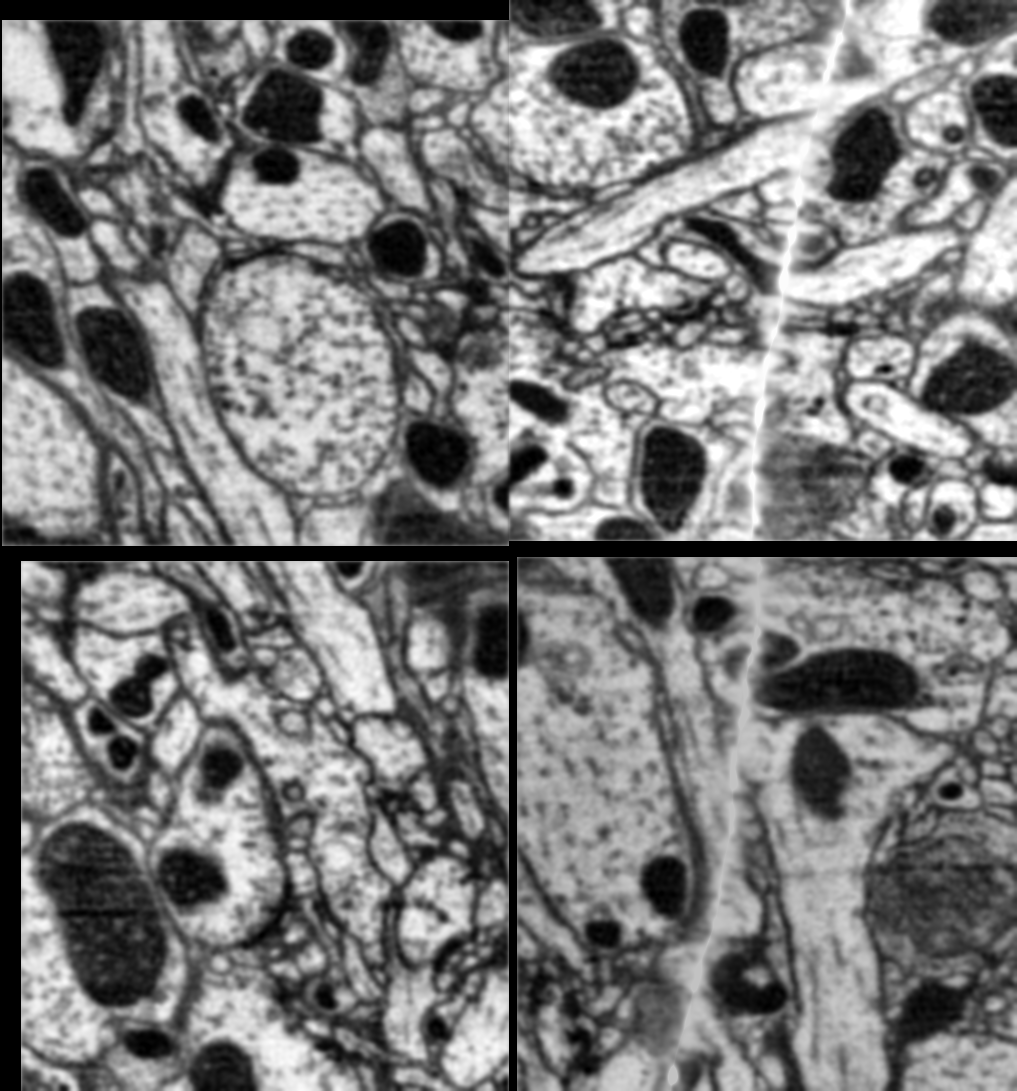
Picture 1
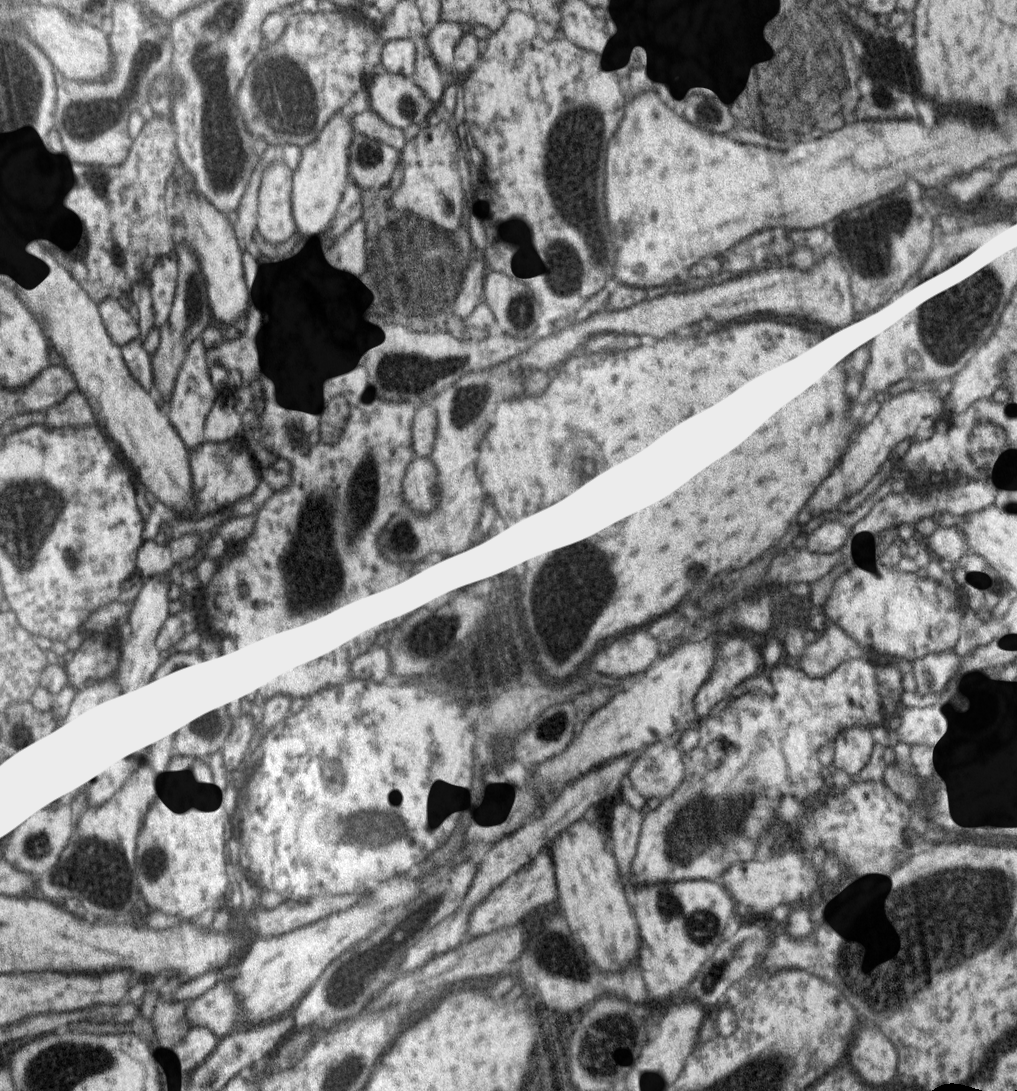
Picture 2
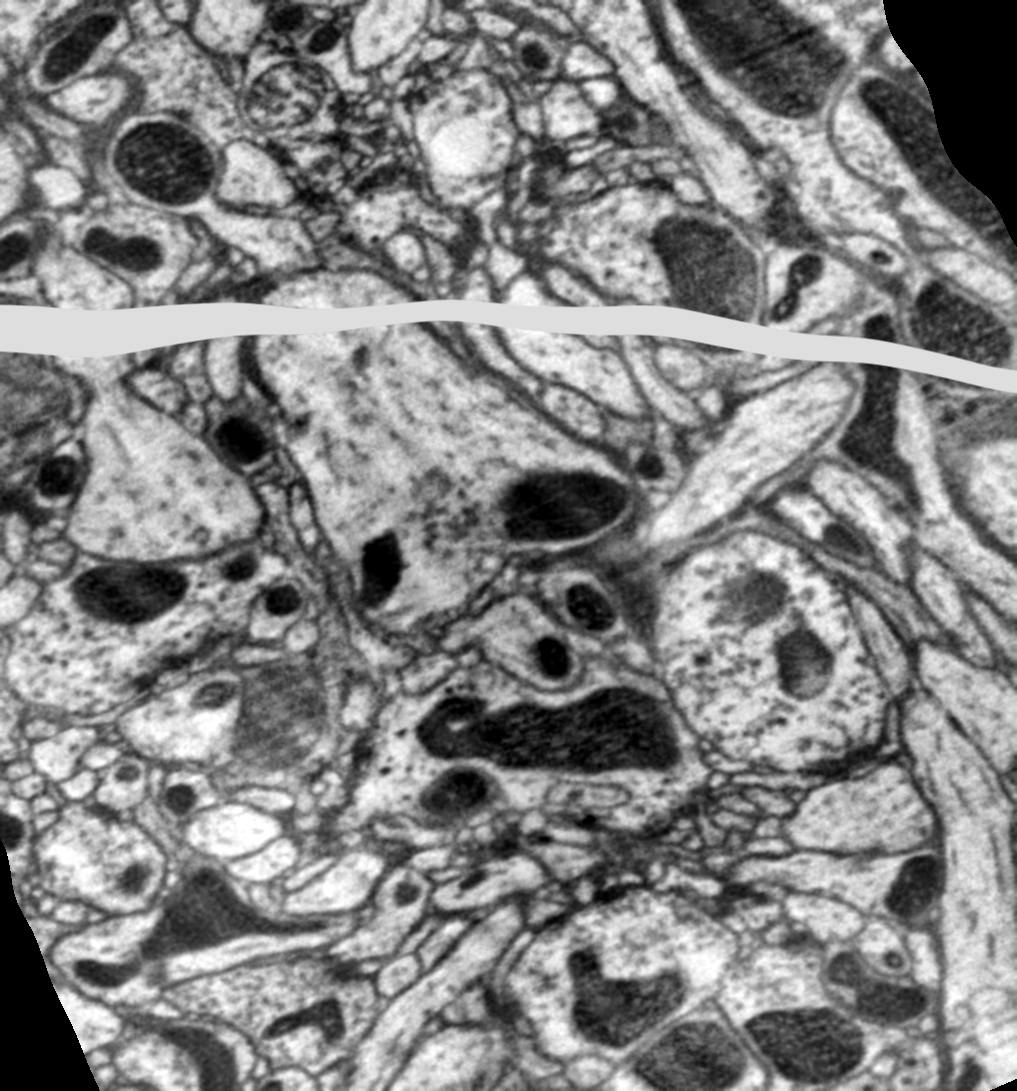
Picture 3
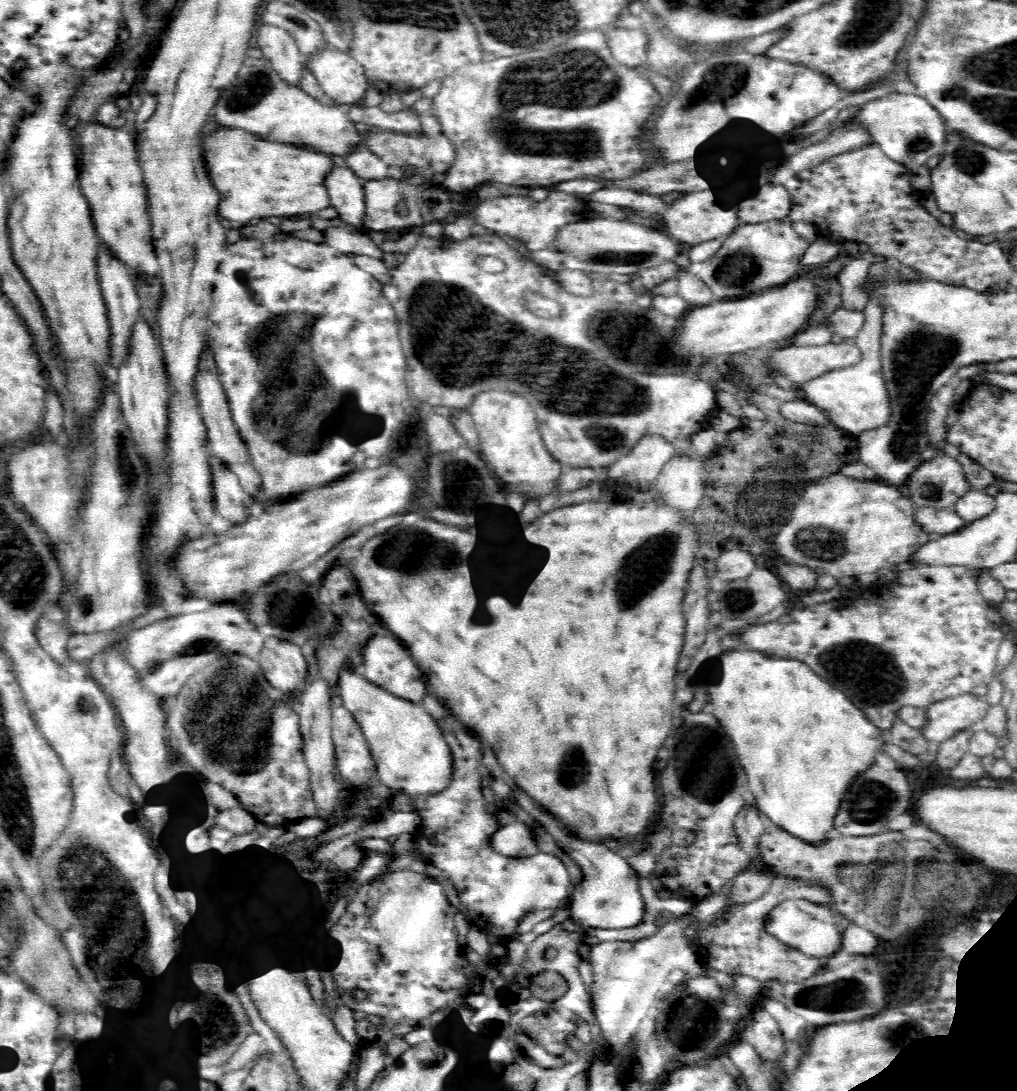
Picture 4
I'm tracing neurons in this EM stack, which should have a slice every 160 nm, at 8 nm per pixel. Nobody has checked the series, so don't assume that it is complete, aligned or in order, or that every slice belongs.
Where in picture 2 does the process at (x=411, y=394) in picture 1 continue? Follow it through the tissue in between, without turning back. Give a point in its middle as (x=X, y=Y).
(x=374, y=664)

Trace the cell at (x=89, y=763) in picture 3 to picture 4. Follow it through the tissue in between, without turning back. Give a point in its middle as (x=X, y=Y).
(x=934, y=521)

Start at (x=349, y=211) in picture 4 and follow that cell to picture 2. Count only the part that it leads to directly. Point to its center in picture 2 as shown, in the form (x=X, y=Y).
(x=235, y=744)

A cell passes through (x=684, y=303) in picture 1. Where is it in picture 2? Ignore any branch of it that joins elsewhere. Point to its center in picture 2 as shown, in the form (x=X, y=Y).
(x=223, y=471)

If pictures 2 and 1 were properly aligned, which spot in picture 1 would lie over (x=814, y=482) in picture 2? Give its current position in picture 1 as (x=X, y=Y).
(x=550, y=870)

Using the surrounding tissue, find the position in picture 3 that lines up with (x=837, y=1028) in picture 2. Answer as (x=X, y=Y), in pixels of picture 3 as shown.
(x=882, y=103)

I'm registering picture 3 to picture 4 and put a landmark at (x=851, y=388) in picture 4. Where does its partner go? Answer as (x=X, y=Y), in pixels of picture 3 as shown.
(x=250, y=841)

